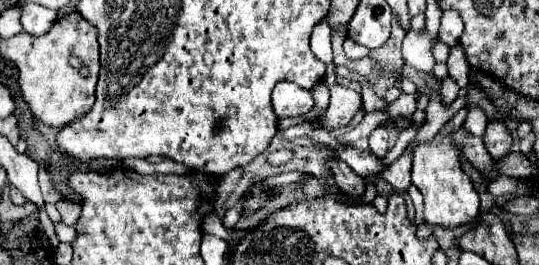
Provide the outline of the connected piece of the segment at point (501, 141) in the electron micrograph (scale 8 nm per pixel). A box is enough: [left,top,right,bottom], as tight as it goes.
[483,118,513,162]

